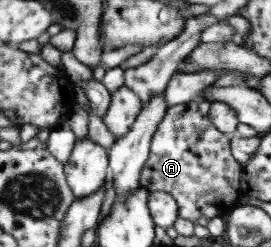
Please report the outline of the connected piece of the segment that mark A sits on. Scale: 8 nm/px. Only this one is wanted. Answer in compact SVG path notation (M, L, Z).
M197 97L189 102L168 107L163 120L157 125L150 144L149 159L140 174L141 187L146 187L148 191L171 194L178 204L178 216L193 222L201 216L225 216L239 204L242 196L242 168L233 158L231 136L217 130L208 117L199 113L197 105L200 101L201 98Z

